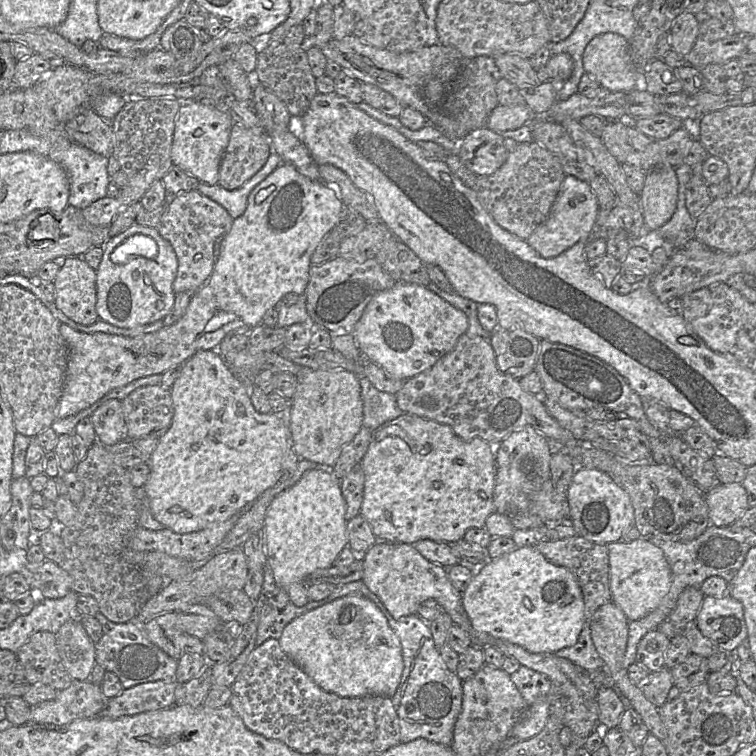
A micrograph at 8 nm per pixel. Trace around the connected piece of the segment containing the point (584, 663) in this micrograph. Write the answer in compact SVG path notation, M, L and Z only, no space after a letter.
M585 621L576 644L557 651L555 655L570 660L588 673L602 672L604 675L611 677L609 669L593 644L590 621Z

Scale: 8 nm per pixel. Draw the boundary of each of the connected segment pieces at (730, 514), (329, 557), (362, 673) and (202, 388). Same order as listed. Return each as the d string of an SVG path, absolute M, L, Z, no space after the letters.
M719 483L705 494L710 524L728 527L749 508L747 492L742 483Z
M331 468L308 470L296 484L272 500L263 525L267 565L295 606L302 607L309 602L307 577L318 569L329 568L347 546L345 512L341 480Z
M348 595L311 610L287 624L278 641L282 651L326 692L341 697L378 695L391 698L400 684L403 656L399 638L386 617L366 598Z
M201 350L189 358L170 392L174 407L172 423L149 459L150 475L142 488L153 517L165 528L186 534L226 521L276 485L282 476L282 459L291 447L291 437L289 427L278 415L255 410L250 387L240 381L216 350Z

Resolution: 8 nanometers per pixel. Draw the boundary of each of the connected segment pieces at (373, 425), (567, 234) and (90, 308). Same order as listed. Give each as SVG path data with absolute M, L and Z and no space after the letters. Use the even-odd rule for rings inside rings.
M360 377L363 401L362 427L374 431L384 423L401 416L394 394L376 389L366 377Z
M566 175L547 219L526 241L541 257L554 258L594 230L599 209L597 197L589 182Z
M82 256L63 259L54 279L55 304L74 322L91 325L99 317L96 311L96 271Z

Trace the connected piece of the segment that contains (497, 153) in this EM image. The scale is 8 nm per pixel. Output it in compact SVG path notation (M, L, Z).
M487 127L467 134L457 149L464 165L478 176L494 174L505 163L508 153L504 138Z

